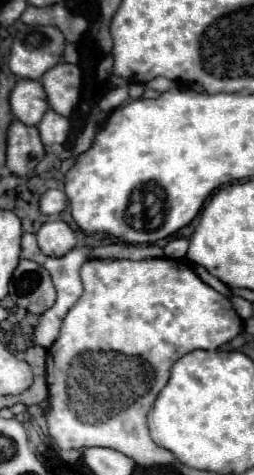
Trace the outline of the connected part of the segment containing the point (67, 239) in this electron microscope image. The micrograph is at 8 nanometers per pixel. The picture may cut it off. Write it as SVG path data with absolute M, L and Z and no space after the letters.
M61 219L47 221L37 231L37 241L39 241L41 251L51 257L63 257L77 245L75 231Z

